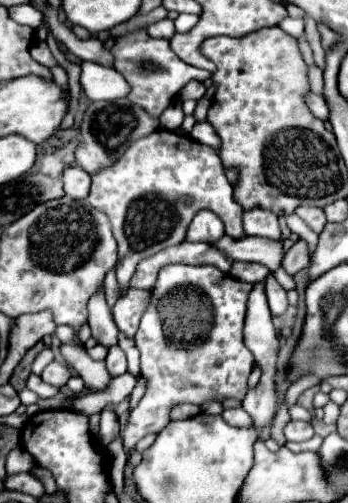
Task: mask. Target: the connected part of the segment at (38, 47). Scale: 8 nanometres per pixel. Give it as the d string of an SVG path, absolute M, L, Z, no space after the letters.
M35 41L35 43L33 43L33 47L31 47L31 57L33 57L35 61L39 61L41 65L45 65L45 67L57 67L57 65L59 65L57 59L53 57L49 45L47 45L45 41Z

